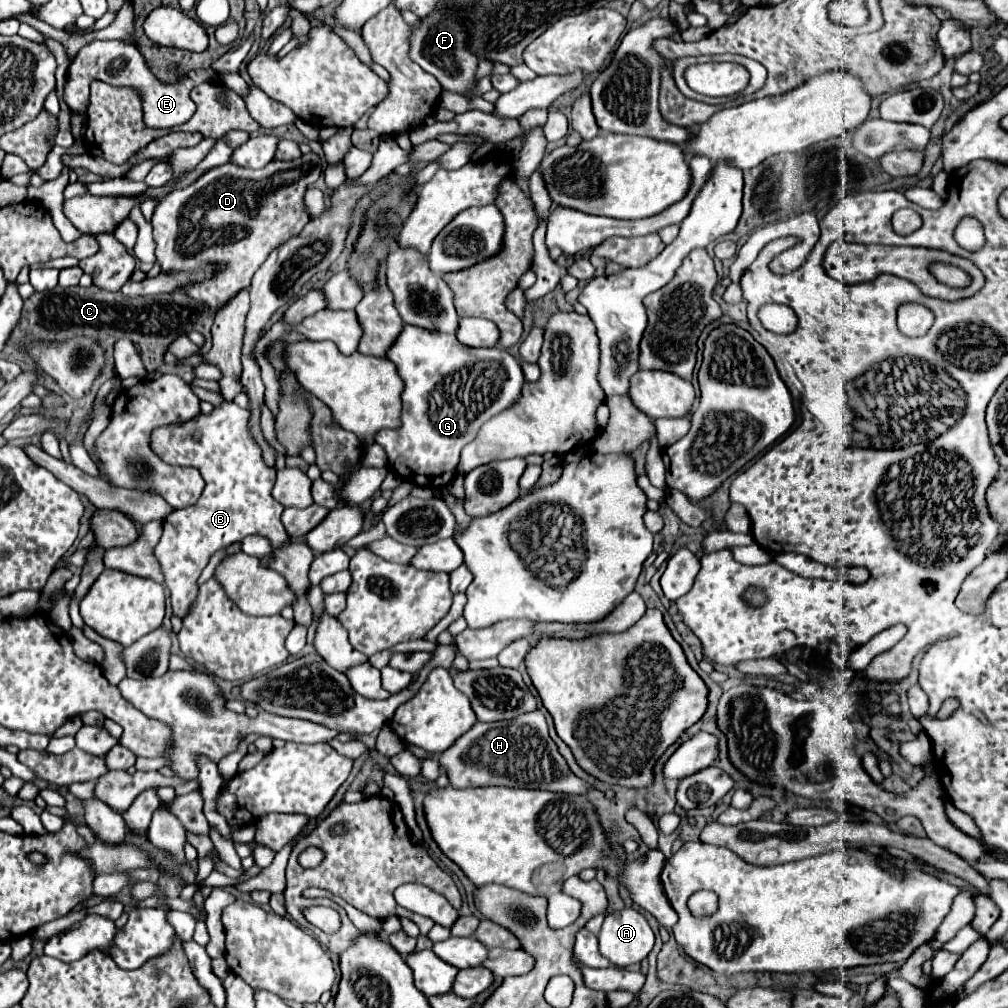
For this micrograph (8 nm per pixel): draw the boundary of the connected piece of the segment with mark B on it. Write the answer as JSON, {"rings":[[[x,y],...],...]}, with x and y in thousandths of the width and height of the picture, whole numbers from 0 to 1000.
{"rings":[[[221,396],[207,412],[199,410],[188,420],[176,424],[156,424],[150,432],[150,445],[168,461],[193,463],[203,475],[203,485],[197,497],[184,505],[174,505],[162,517],[162,531],[154,543],[154,553],[164,570],[164,582],[170,588],[172,610],[184,612],[195,594],[195,574],[207,553],[245,531],[261,531],[271,543],[287,537],[279,519],[281,501],[269,491],[273,465],[261,457],[261,447],[247,430],[247,408],[235,400]]]}

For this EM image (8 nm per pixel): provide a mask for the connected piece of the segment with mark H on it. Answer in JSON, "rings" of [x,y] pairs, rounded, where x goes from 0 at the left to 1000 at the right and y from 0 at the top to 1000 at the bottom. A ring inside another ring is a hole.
{"rings":[[[535,703],[519,707],[505,715],[471,717],[449,741],[436,749],[436,759],[447,775],[447,781],[475,781],[475,779],[501,779],[519,783],[539,783],[551,787],[582,787],[588,783],[584,777],[566,767],[553,739],[543,727],[541,711]]]}

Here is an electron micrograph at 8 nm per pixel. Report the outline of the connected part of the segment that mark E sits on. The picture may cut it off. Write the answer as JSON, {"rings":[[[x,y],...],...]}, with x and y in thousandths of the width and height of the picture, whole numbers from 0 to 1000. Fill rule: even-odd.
{"rings":[[[90,41],[86,43],[72,59],[72,63],[66,68],[64,74],[64,102],[68,104],[68,108],[72,112],[80,112],[84,114],[86,104],[88,104],[88,82],[98,78],[104,80],[108,84],[126,84],[126,86],[134,86],[138,88],[141,95],[142,119],[149,127],[171,127],[174,124],[180,124],[184,120],[189,118],[193,104],[188,98],[188,90],[201,82],[201,80],[211,80],[211,76],[215,78],[215,74],[211,72],[211,68],[204,67],[201,69],[188,69],[178,78],[176,82],[162,82],[158,80],[150,68],[146,66],[144,59],[140,57],[140,53],[136,51],[134,45],[124,43],[124,41]]]}

